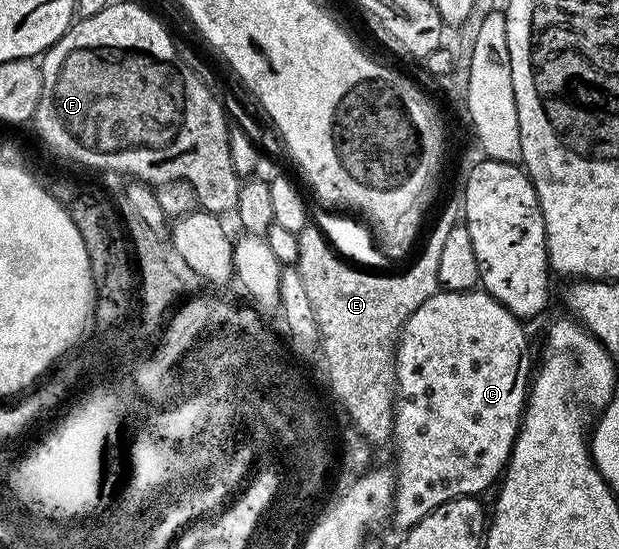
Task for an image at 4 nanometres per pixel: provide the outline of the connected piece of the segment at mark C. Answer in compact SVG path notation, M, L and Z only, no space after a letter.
M476 289L473 291L445 291L438 290L433 297L429 297L429 301L425 301L425 305L421 305L412 315L409 317L409 321L404 325L402 331L399 333L399 341L395 349L395 382L397 384L398 394L395 396L395 410L393 412L393 444L399 450L399 456L396 457L395 463L393 462L393 474L395 477L395 500L391 502L391 514L390 518L395 519L395 523L400 529L406 529L417 525L417 521L421 521L421 517L425 517L429 513L433 513L433 509L437 509L437 505L441 505L445 501L450 499L456 499L462 495L469 495L472 497L482 496L482 491L490 485L494 484L496 480L502 476L507 462L511 460L511 450L515 444L515 434L519 431L519 421L523 417L523 408L527 401L529 394L529 376L533 371L533 359L531 363L531 347L527 344L527 331L524 324L513 313L509 313L509 309L505 309L505 305L501 305L494 297L488 295L486 291L482 289Z

